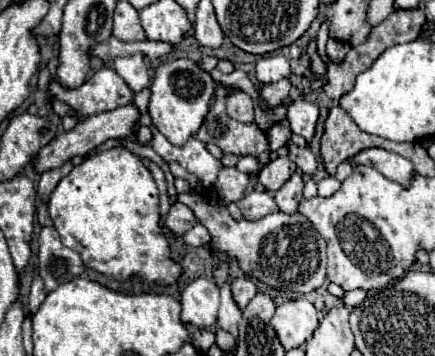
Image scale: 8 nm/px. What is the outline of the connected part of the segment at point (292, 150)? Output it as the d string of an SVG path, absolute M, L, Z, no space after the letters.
M291 141L287 143L287 147L289 147L289 159L295 161L297 167L299 167L303 173L315 175L315 171L317 171L317 159L315 159L315 155L313 155L309 149L301 149L301 147L293 145Z

